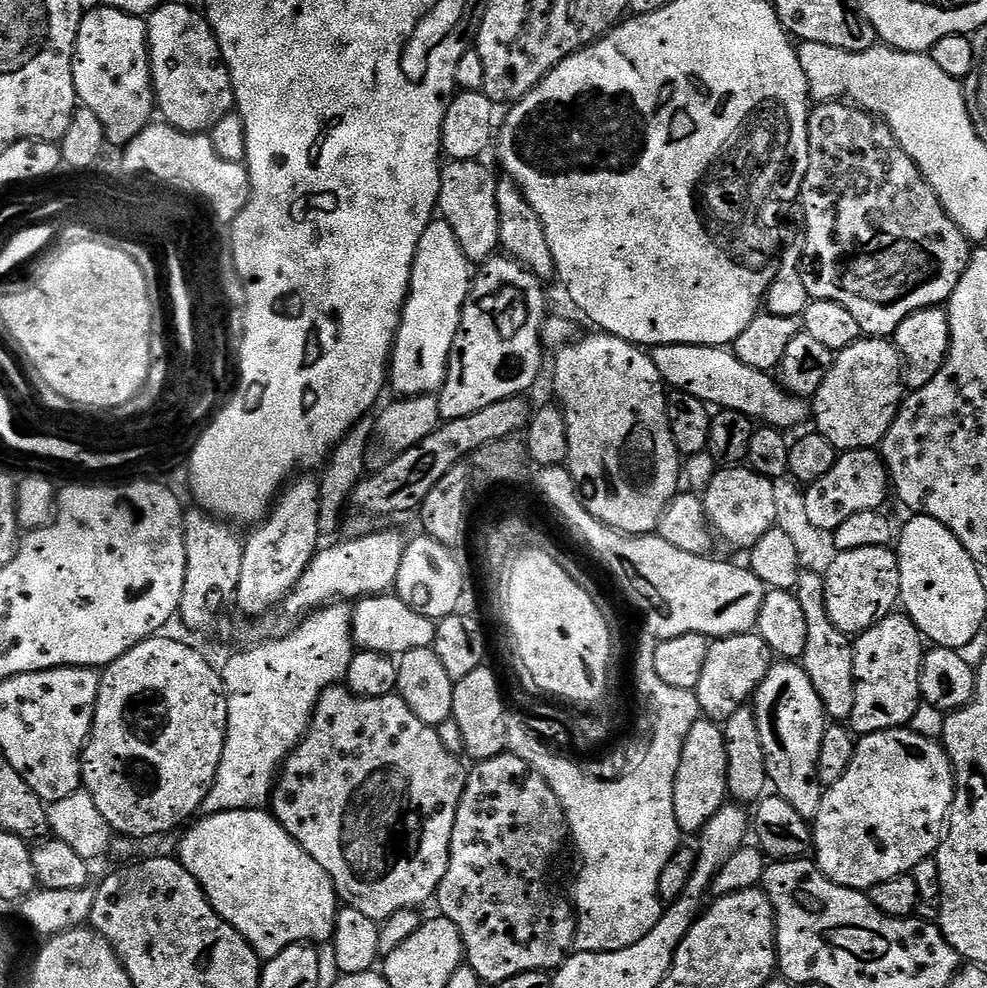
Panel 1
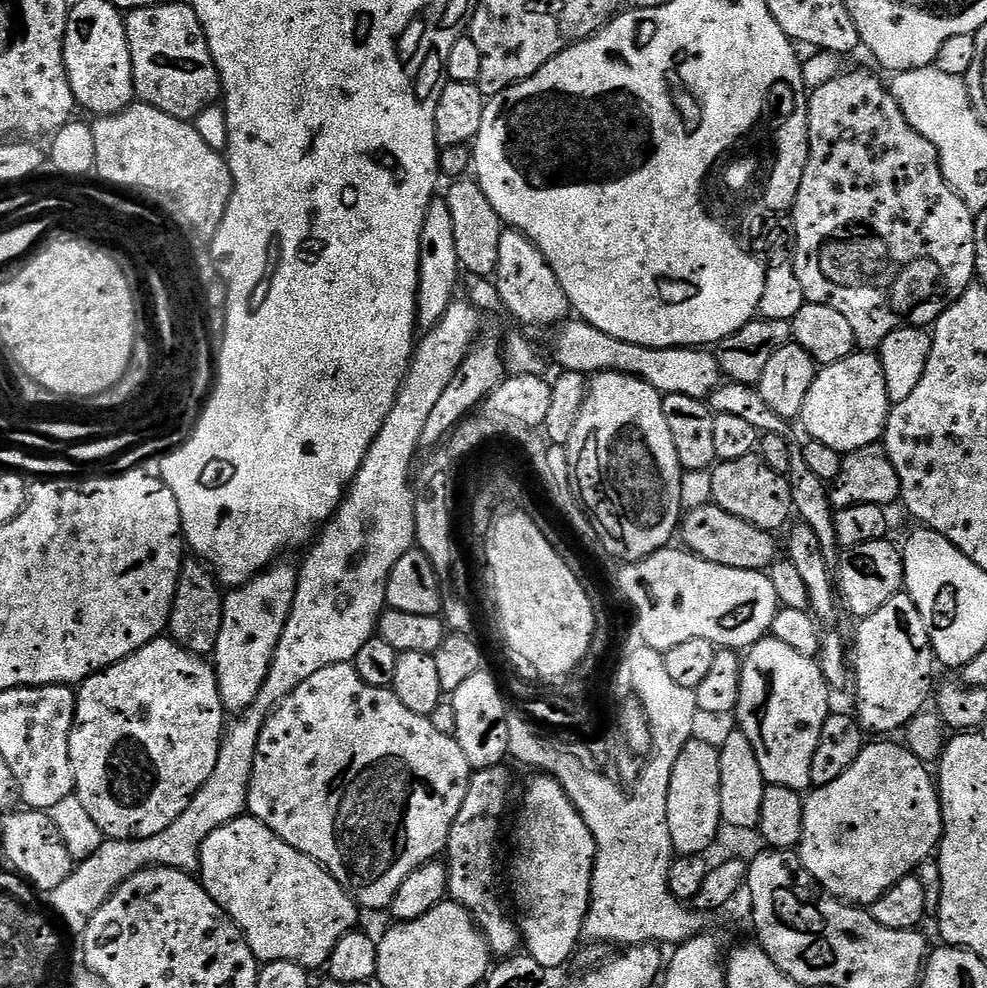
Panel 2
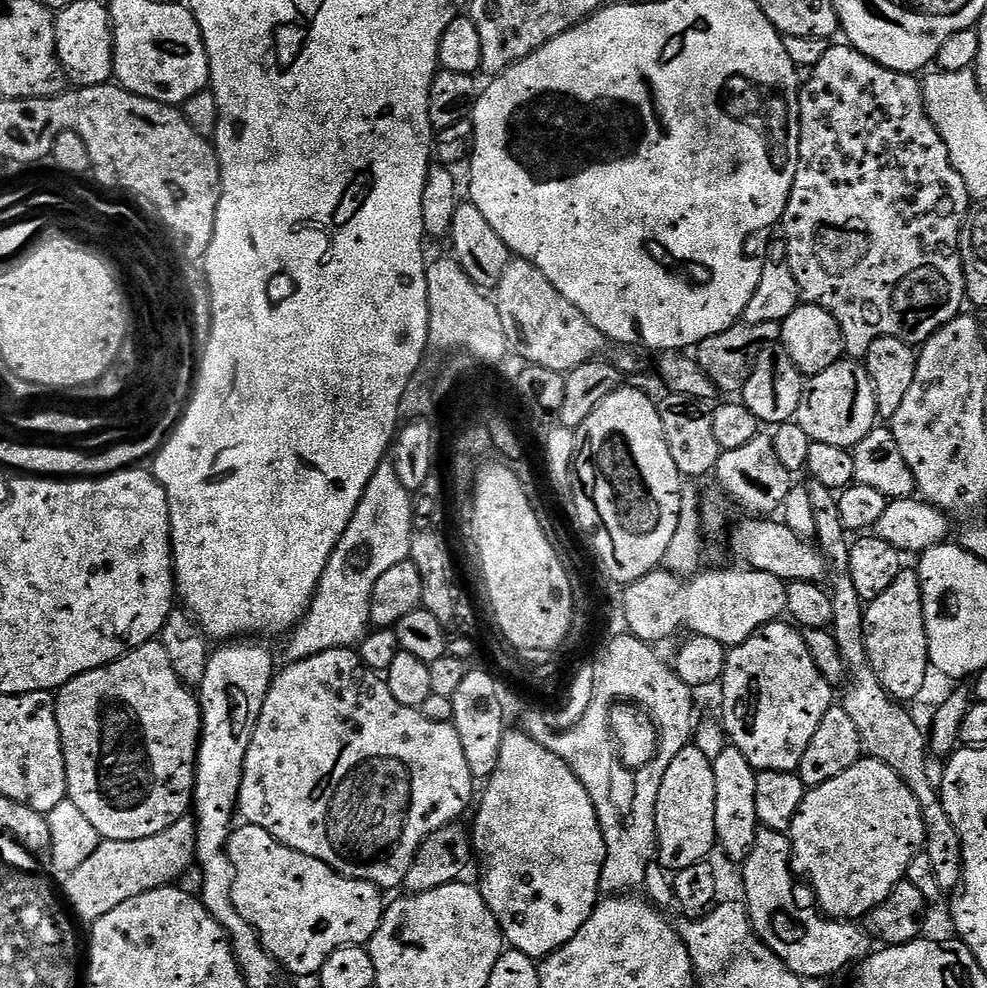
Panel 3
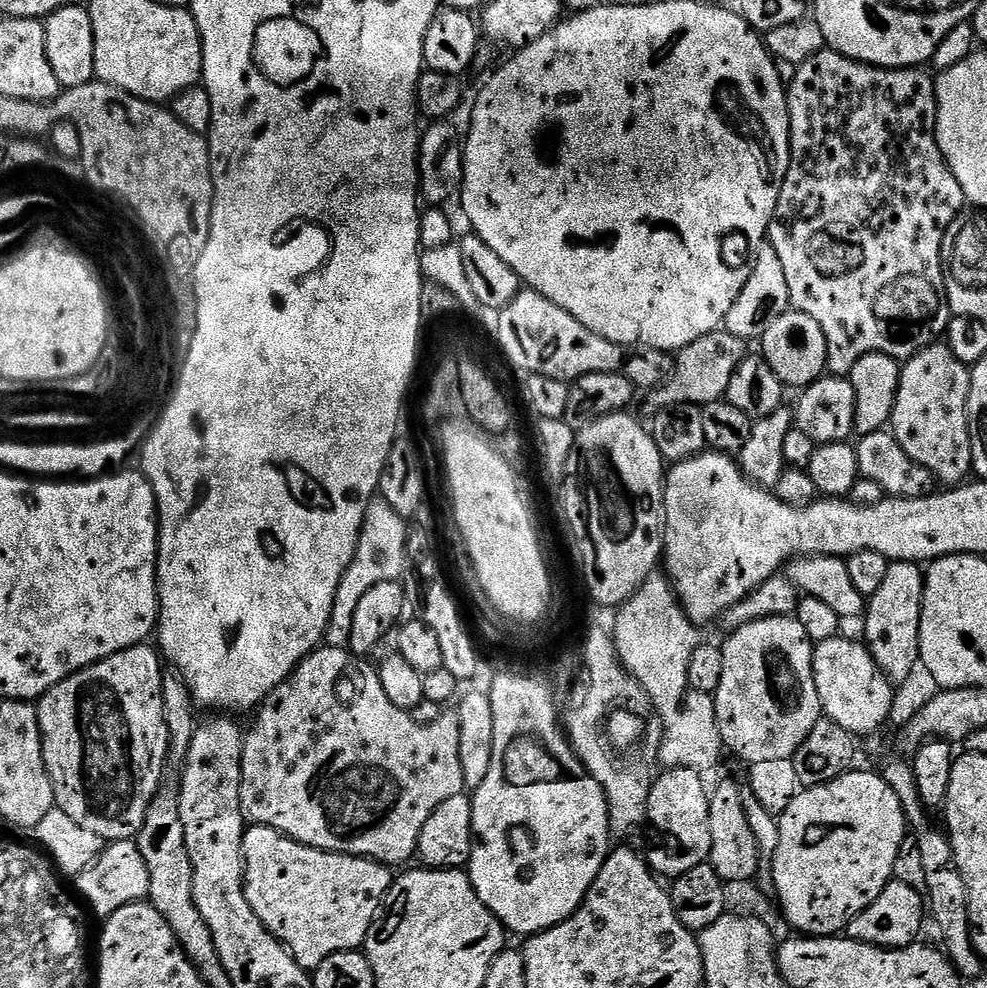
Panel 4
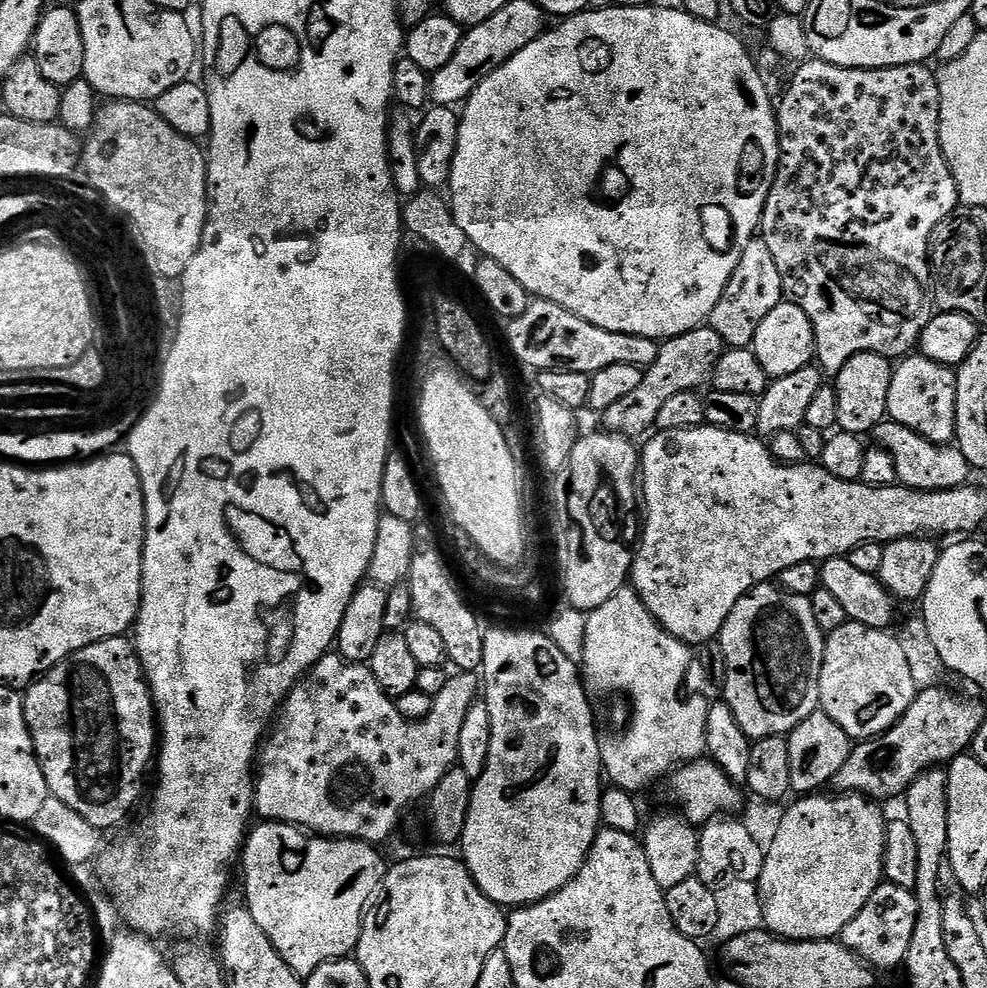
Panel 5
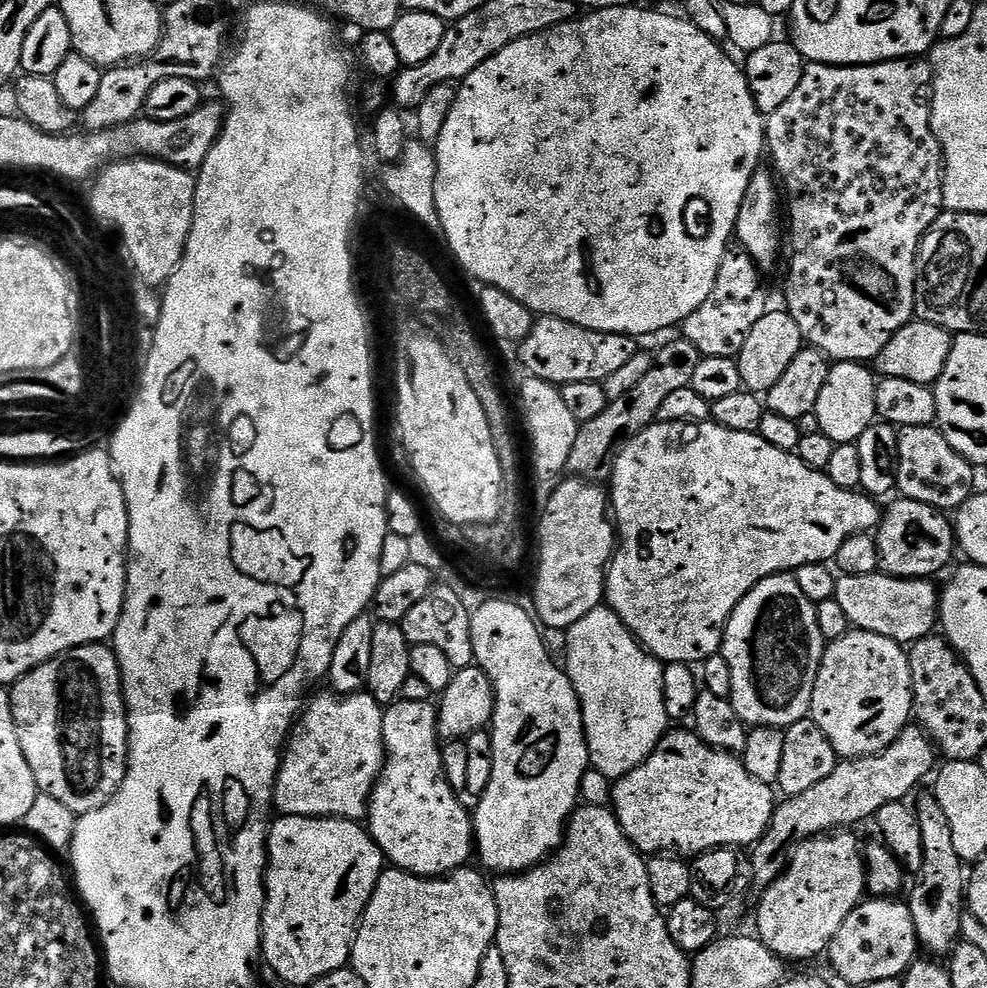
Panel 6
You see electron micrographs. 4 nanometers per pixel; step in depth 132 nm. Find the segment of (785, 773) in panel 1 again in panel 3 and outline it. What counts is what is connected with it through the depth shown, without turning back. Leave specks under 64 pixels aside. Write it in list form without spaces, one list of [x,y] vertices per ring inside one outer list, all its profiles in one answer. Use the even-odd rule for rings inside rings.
[[[773,622],[729,651],[722,686],[722,728],[731,747],[742,750],[742,754],[746,754],[746,762],[750,762],[757,772],[796,772],[802,762],[802,754],[806,754],[806,746],[810,746],[810,738],[814,738],[818,731],[822,714],[834,707],[832,692],[833,685],[829,684],[818,666],[814,666],[814,658],[810,658],[803,635],[791,623]]]

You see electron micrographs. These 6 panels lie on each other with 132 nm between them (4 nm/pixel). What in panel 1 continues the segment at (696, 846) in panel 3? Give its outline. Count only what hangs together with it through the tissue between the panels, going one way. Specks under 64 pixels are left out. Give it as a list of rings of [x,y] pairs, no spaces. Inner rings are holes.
[[[701,718],[690,726],[690,734],[686,734],[686,746],[682,750],[682,762],[678,762],[678,778],[674,782],[674,818],[678,818],[681,833],[700,833],[728,799],[728,759],[723,727]]]

